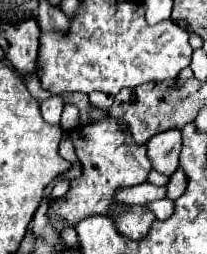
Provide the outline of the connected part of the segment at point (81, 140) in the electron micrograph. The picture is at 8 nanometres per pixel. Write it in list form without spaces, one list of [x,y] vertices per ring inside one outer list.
[[[114,118],[76,126],[76,128],[68,130],[68,136],[70,136],[76,156],[82,164],[82,176],[70,180],[68,196],[58,200],[52,214],[62,216],[64,222],[68,222],[72,226],[76,226],[84,216],[106,214],[110,204],[114,202],[116,188],[142,184],[142,182],[146,182],[148,172],[152,170],[148,156],[146,156],[146,148],[134,144],[130,136],[124,136]]]

